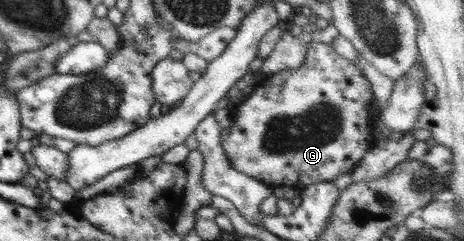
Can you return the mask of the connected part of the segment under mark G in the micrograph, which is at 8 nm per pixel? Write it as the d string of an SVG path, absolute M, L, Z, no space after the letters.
M315 38L313 42L307 45L307 50L306 61L302 63L300 69L274 73L271 78L257 84L253 92L244 100L244 103L240 104L240 107L235 107L236 116L234 123L230 127L228 137L221 143L225 156L236 171L240 171L241 174L254 178L260 183L272 188L288 185L288 187L294 187L301 192L307 185L320 182L333 182L339 175L342 175L342 173L354 171L361 157L364 157L364 154L368 151L368 148L373 146L375 140L375 136L373 135L375 126L372 119L375 97L368 79L356 66L350 64L344 57L338 55L332 45L319 43Z

